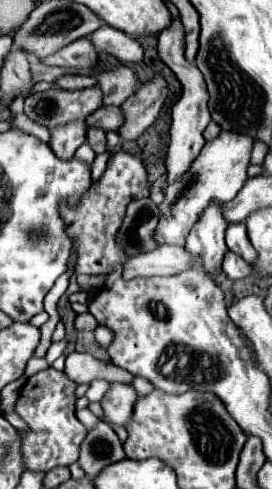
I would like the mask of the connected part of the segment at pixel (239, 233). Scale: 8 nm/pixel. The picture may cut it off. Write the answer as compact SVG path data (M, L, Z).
M235 223L235 225L229 225L227 229L227 247L231 251L235 251L237 255L241 255L247 263L253 263L255 261L255 249L247 237L247 227L245 223Z

